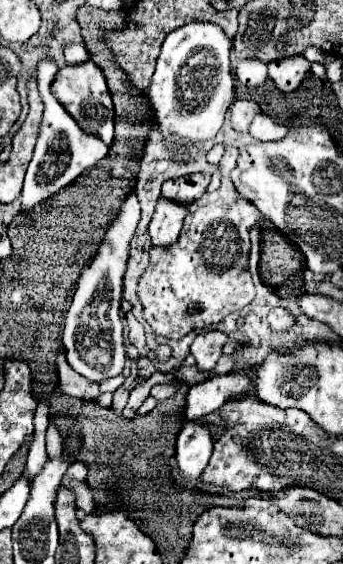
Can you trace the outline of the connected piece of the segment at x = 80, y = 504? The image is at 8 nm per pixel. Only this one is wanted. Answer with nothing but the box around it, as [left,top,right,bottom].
[63,476,99,514]

